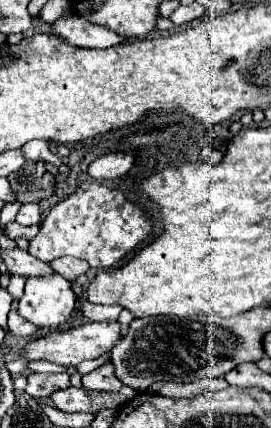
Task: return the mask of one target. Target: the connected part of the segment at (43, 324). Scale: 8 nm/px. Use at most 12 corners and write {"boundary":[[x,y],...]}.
{"boundary":[[27,278],[19,314],[43,330],[75,310],[71,282]]}

